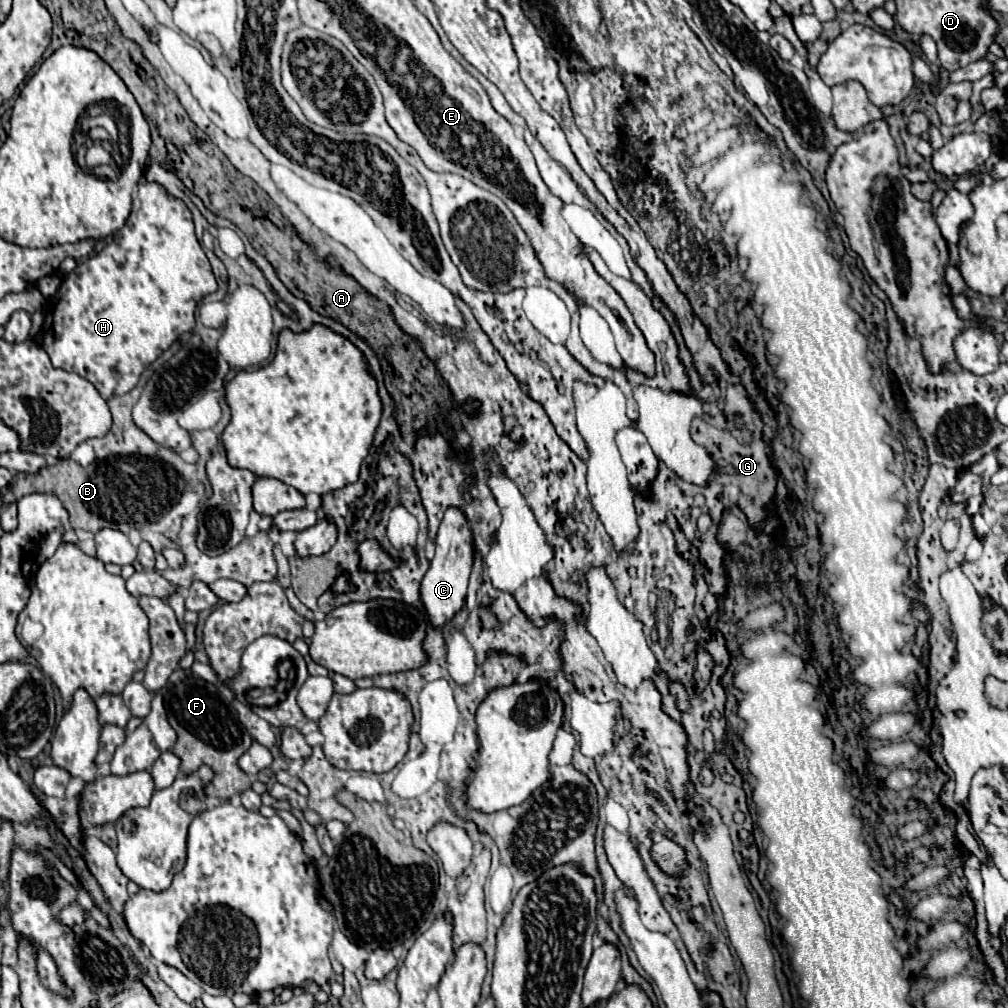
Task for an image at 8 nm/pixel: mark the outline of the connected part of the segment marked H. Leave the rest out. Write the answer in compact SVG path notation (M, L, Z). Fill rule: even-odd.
M140 183L138 185L138 191L132 199L132 213L128 217L128 221L124 223L124 227L120 231L114 233L112 237L112 243L102 249L98 255L90 257L88 261L82 261L76 265L76 269L72 273L68 273L68 277L62 281L62 285L58 287L56 291L56 303L54 303L54 309L52 309L52 327L46 329L44 337L42 337L42 347L46 349L46 353L50 355L52 359L52 365L58 367L58 369L64 369L64 371L70 371L70 373L76 373L84 379L88 379L96 389L98 393L104 397L104 399L110 399L112 395L124 395L128 393L130 389L136 387L142 371L154 363L182 333L188 333L194 329L194 309L196 309L196 303L206 295L206 293L214 293L218 287L216 287L216 279L212 275L212 269L210 269L210 263L208 263L208 257L204 255L196 235L194 235L194 223L190 219L190 211L188 207L180 201L180 199L174 199L166 193L166 189L158 183Z

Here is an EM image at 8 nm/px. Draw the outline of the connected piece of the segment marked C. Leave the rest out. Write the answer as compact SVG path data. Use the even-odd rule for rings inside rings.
M450 507L444 513L444 519L440 523L438 537L436 537L436 555L420 587L420 597L434 629L446 627L454 619L454 615L464 607L472 563L474 563L474 545L472 545L468 521L460 509Z

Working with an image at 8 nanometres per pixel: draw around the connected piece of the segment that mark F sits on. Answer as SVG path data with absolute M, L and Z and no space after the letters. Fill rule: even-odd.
M186 675L184 681L176 683L166 691L164 705L168 723L178 733L178 741L172 751L180 757L180 771L184 775L192 775L202 765L208 765L214 771L214 777L210 783L206 783L204 791L206 795L220 799L230 799L234 793L250 789L250 781L236 761L250 749L252 737L242 727L242 723L234 719L236 711L230 703L230 695L224 689L204 681L198 675Z

